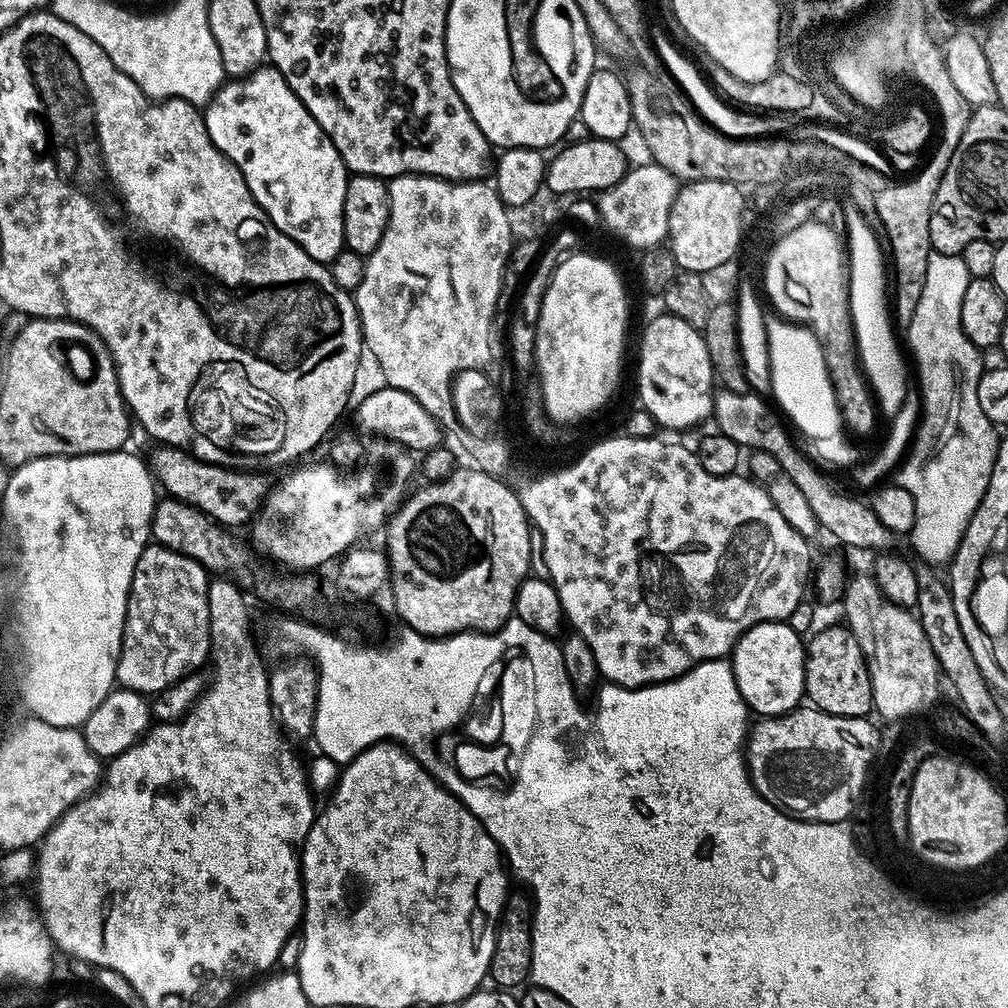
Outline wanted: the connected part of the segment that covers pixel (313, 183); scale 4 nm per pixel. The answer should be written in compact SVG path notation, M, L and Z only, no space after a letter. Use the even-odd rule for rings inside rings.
M261 66L256 71L239 78L229 79L220 88L203 109L206 130L214 146L242 174L250 194L255 198L258 207L268 215L270 222L289 236L310 258L321 264L331 265L332 261L344 247L344 203L346 186L350 175L342 162L342 154L326 138L322 126L314 122L310 110L290 90L286 78L278 69Z

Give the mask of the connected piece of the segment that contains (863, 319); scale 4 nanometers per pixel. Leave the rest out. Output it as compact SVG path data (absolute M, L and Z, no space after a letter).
M851 206L846 210L848 301L852 311L852 324L856 327L856 350L860 353L860 367L864 369L864 376L868 379L868 387L872 389L872 395L876 397L879 411L883 415L885 412L885 417L890 418L898 414L910 390L910 384L908 384L910 372L909 369L908 372L904 369L905 353L902 348L900 353L900 348L896 345L896 336L892 333L894 320L890 315L890 280L889 277L888 280L884 277L886 252L882 247L877 229L875 227L872 229L868 225L867 218L857 208Z

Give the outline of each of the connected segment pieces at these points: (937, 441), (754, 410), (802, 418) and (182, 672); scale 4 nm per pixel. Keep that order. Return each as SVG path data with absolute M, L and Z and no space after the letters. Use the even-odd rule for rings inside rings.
M932 251L926 262L926 286L922 286L922 298L918 298L914 318L910 318L906 326L907 351L910 356L912 351L916 359L914 376L920 379L920 422L916 425L908 455L894 473L894 483L908 490L914 498L916 517L910 539L913 550L921 556L925 565L947 566L952 563L962 542L962 534L966 534L966 526L970 526L970 518L974 510L978 510L978 502L982 502L986 486L990 486L990 474L996 465L1002 439L1001 433L996 433L999 432L997 425L982 414L982 406L978 403L978 382L986 371L986 363L980 357L983 356L981 349L976 348L962 330L962 297L966 295L969 279L963 255L951 256Z
M749 390L747 392L715 393L712 401L712 416L718 427L719 435L728 436L738 442L742 448L751 451L770 453L777 462L783 475L788 476L798 490L806 497L806 502L813 510L817 523L824 527L840 542L850 548L858 550L874 550L880 552L889 548L894 534L878 520L875 512L864 503L838 492L831 482L800 452L786 429L780 425L781 417L768 409L769 401L763 395L757 395Z
M779 314L767 317L765 330L772 375L770 396L773 401L776 399L780 403L779 411L796 423L796 428L802 435L816 440L816 452L826 463L837 464L840 468L850 467L849 469L859 465L862 456L848 445L844 419L840 417L840 407L818 338L803 324L793 324Z
M155 542L142 550L128 595L128 613L116 667L119 687L155 694L206 664L212 655L209 583L208 569L186 554Z

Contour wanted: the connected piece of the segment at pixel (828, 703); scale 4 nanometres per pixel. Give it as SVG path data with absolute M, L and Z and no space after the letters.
M847 626L824 628L821 632L813 631L806 644L806 686L804 695L807 703L820 708L826 714L835 716L867 717L873 711L872 679L858 646L858 638Z

